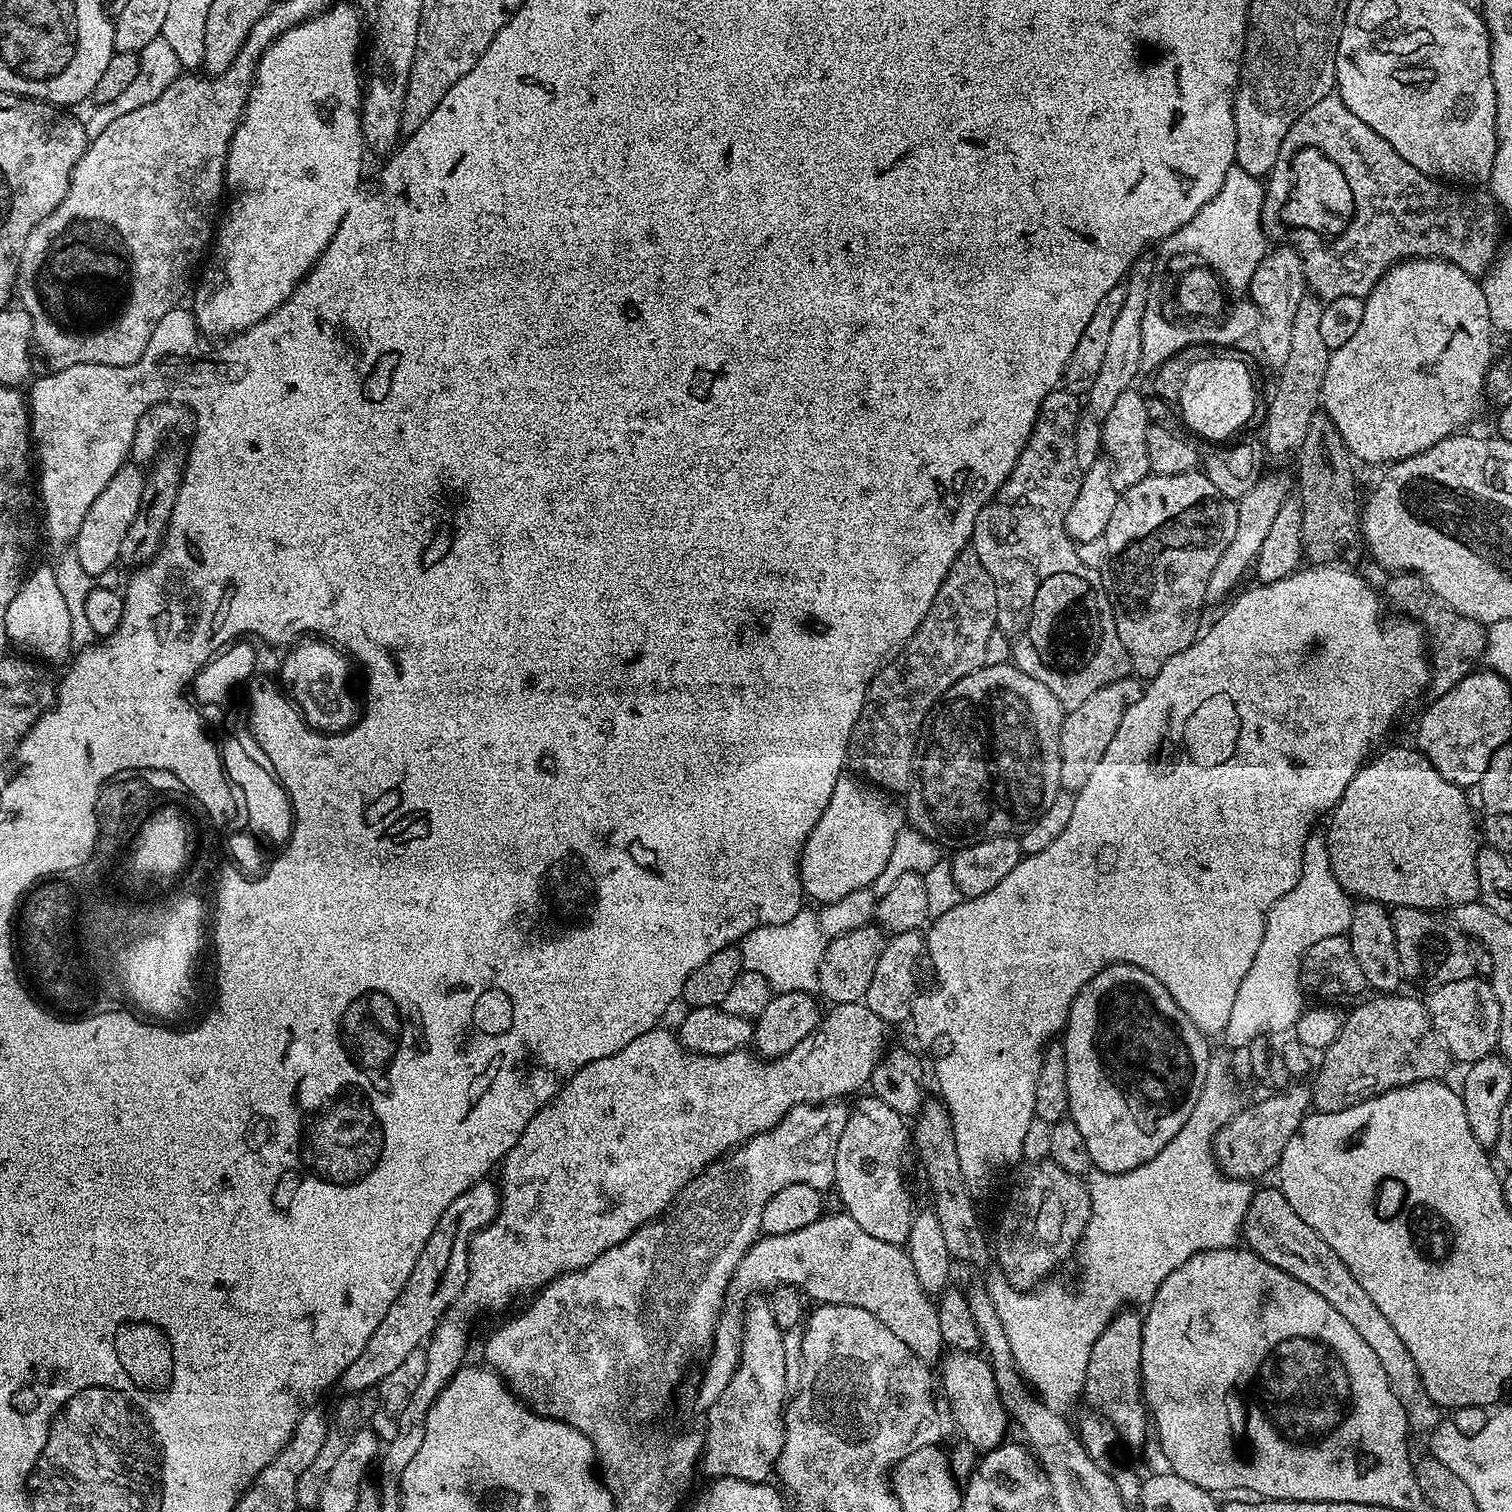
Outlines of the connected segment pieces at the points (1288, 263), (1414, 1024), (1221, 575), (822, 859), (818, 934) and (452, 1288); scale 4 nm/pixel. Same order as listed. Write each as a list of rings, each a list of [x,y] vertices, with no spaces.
[[[1290,246],[1277,247],[1278,250],[1272,253],[1265,253],[1262,262],[1251,276],[1251,286],[1248,291],[1249,299],[1256,307],[1260,321],[1256,324],[1254,340],[1257,340],[1258,346],[1266,363],[1273,370],[1283,368],[1286,357],[1290,354],[1291,345],[1291,327],[1294,322],[1295,311],[1298,310],[1298,303],[1306,295],[1306,281],[1304,278],[1304,267],[1301,266],[1301,258]]]
[[[1373,995],[1373,1000],[1343,1017],[1339,1034],[1323,1050],[1316,1077],[1310,1080],[1312,1108],[1317,1113],[1346,1110],[1373,1094],[1445,1075],[1450,1057],[1428,1023],[1425,1001],[1400,995]]]
[[[1268,474],[1260,479],[1236,504],[1238,530],[1234,530],[1234,538],[1231,539],[1230,546],[1222,550],[1222,558],[1218,558],[1218,563],[1210,573],[1210,582],[1206,582],[1204,599],[1209,605],[1216,604],[1219,600],[1227,601],[1233,595],[1232,590],[1235,584],[1243,578],[1244,571],[1247,568],[1249,571],[1255,565],[1258,550],[1262,550],[1262,538],[1266,538],[1270,525],[1274,522],[1282,502],[1288,495],[1287,486],[1278,477]]]
[[[842,774],[834,786],[834,794],[830,794],[830,802],[818,818],[814,830],[804,843],[804,852],[800,856],[800,881],[804,887],[804,895],[809,901],[817,900],[823,906],[830,902],[838,902],[838,898],[846,898],[846,894],[854,894],[854,890],[871,888],[872,883],[882,873],[887,858],[894,848],[898,834],[906,824],[906,816],[888,800],[883,791],[869,786],[863,779],[852,774]]]
[[[802,910],[778,926],[753,928],[738,942],[743,971],[757,972],[777,992],[815,993],[820,987],[818,966],[824,953],[826,937],[816,912]]]
[[[488,1178],[479,1180],[470,1186],[470,1190],[458,1194],[458,1198],[443,1212],[438,1225],[434,1226],[434,1234],[430,1234],[430,1242],[426,1242],[422,1254],[418,1254],[418,1262],[414,1262],[414,1270],[410,1278],[406,1278],[406,1286],[402,1286],[394,1306],[386,1310],[386,1318],[378,1322],[378,1330],[370,1334],[370,1342],[366,1342],[362,1354],[358,1354],[358,1358],[354,1358],[340,1376],[338,1388],[344,1394],[375,1389],[386,1374],[392,1373],[413,1350],[427,1341],[449,1313],[451,1308],[448,1307],[459,1301],[468,1280],[468,1243],[474,1233],[491,1224],[500,1212],[500,1190],[490,1181]]]

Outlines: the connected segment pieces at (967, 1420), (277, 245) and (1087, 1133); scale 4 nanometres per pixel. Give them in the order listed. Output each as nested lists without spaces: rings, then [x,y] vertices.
[[[949,1351],[947,1355],[939,1361],[940,1376],[938,1372],[938,1384],[944,1387],[944,1400],[948,1403],[948,1408],[952,1411],[952,1420],[956,1423],[956,1428],[968,1439],[968,1444],[972,1448],[977,1448],[977,1453],[989,1452],[992,1448],[1005,1443],[1004,1431],[1010,1425],[1008,1409],[1000,1401],[1000,1391],[996,1385],[996,1379],[992,1373],[991,1363],[983,1355],[976,1352],[954,1352]]]
[[[340,2],[333,3],[331,8],[324,9],[319,16],[313,16],[311,20],[303,20],[298,26],[294,26],[290,30],[283,32],[274,43],[263,54],[260,55],[260,60],[256,64],[256,76],[252,79],[252,89],[248,91],[248,105],[244,107],[244,113],[240,115],[240,124],[236,127],[236,133],[232,135],[232,141],[228,144],[228,157],[226,158],[226,166],[224,167],[224,183],[226,185],[227,195],[232,195],[232,201],[228,204],[228,213],[224,216],[224,221],[219,221],[218,231],[214,236],[214,248],[216,244],[216,257],[212,260],[212,268],[208,268],[204,272],[204,281],[196,288],[196,297],[192,300],[190,311],[196,317],[196,324],[200,327],[201,333],[205,337],[208,336],[224,336],[220,338],[228,338],[233,334],[244,332],[250,326],[254,326],[258,322],[262,322],[262,318],[266,318],[274,310],[278,310],[278,306],[282,306],[282,302],[286,302],[286,298],[290,298],[290,294],[299,286],[301,280],[315,266],[316,260],[326,250],[326,246],[330,246],[330,242],[334,238],[334,234],[338,230],[338,226],[342,222],[342,218],[346,218],[346,210],[350,210],[350,202],[361,191],[362,183],[360,184],[360,171],[364,168],[364,156],[366,157],[366,149],[364,147],[364,139],[362,138],[362,126],[360,125],[360,97],[362,95],[362,64],[356,59],[361,59],[362,48],[360,52],[360,28],[362,32],[362,16],[355,7],[352,8],[348,4],[340,4]]]
[[[1111,964],[1098,974],[1094,974],[1094,978],[1090,978],[1090,982],[1086,982],[1086,986],[1082,986],[1078,998],[1074,998],[1074,1002],[1070,1006],[1068,1022],[1062,1029],[1062,1043],[1066,1054],[1068,1116],[1074,1122],[1074,1126],[1078,1126],[1078,1134],[1082,1134],[1082,1142],[1086,1142],[1086,1151],[1090,1153],[1095,1171],[1106,1174],[1122,1174],[1134,1170],[1154,1159],[1172,1141],[1174,1134],[1178,1134],[1178,1130],[1182,1130],[1182,1126],[1186,1126],[1186,1122],[1190,1118],[1190,1110],[1194,1110],[1195,1104],[1198,1103],[1198,1094],[1202,1094],[1206,1082],[1206,1066],[1210,1055],[1208,1040],[1209,1037],[1198,1031],[1190,1022],[1190,1018],[1186,1018],[1186,1014],[1180,1009],[1178,1002],[1174,1002],[1170,990],[1166,990],[1166,986],[1162,986],[1162,982],[1158,982],[1158,978],[1154,978],[1154,974],[1146,974],[1146,970],[1142,970],[1138,966]]]

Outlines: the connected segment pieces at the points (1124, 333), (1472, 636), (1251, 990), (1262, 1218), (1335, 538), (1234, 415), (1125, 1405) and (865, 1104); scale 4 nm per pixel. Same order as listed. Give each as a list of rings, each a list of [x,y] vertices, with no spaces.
[[[1141,258],[1133,263],[1127,277],[1126,283],[1123,285],[1124,301],[1122,302],[1122,310],[1118,310],[1118,318],[1114,318],[1114,326],[1110,326],[1110,334],[1106,334],[1106,350],[1102,353],[1102,366],[1098,366],[1098,374],[1094,374],[1094,386],[1090,386],[1090,390],[1086,393],[1086,404],[1090,409],[1091,415],[1096,418],[1102,418],[1106,414],[1110,414],[1114,401],[1133,387],[1132,384],[1136,380],[1136,375],[1141,375],[1142,360],[1142,318],[1146,314],[1146,298],[1148,297],[1148,286],[1154,275],[1154,264],[1151,259]]]
[[[1401,572],[1387,577],[1388,585],[1382,588],[1383,595],[1397,608],[1397,613],[1411,618],[1424,629],[1426,644],[1430,649],[1430,679],[1426,689],[1429,697],[1435,698],[1454,690],[1462,678],[1466,678],[1481,663],[1488,647],[1485,625],[1466,618],[1452,608],[1447,608],[1428,591],[1428,585],[1411,572]]]
[[[1316,835],[1306,838],[1298,886],[1274,902],[1268,912],[1262,946],[1258,946],[1258,954],[1254,954],[1254,962],[1250,962],[1250,970],[1246,970],[1246,978],[1242,978],[1242,986],[1238,986],[1230,1022],[1226,1022],[1222,1033],[1229,1049],[1244,1050],[1253,1039],[1268,1032],[1295,1029],[1296,1021],[1306,1008],[1306,996],[1300,987],[1300,963],[1306,950],[1310,950],[1314,942],[1322,942],[1322,938],[1343,937],[1348,931],[1354,900],[1338,886],[1334,870],[1330,870],[1327,839]]]
[[[1257,1187],[1253,1191],[1252,1201],[1244,1215],[1242,1240],[1254,1254],[1270,1262],[1270,1266],[1278,1266],[1278,1270],[1290,1274],[1290,1278],[1298,1278],[1298,1282],[1302,1282],[1302,1286],[1310,1286],[1314,1294],[1322,1294],[1322,1298],[1326,1298],[1326,1302],[1330,1302],[1330,1306],[1334,1306],[1334,1310],[1338,1310],[1338,1314],[1354,1326],[1354,1331],[1378,1357],[1382,1370],[1386,1370],[1386,1382],[1390,1382],[1390,1390],[1394,1390],[1398,1402],[1402,1402],[1402,1410],[1406,1410],[1408,1426],[1413,1433],[1431,1433],[1441,1423],[1442,1409],[1432,1401],[1430,1394],[1426,1394],[1422,1374],[1418,1374],[1418,1366],[1414,1366],[1414,1358],[1410,1358],[1406,1342],[1398,1338],[1394,1326],[1390,1326],[1382,1310],[1374,1306],[1370,1294],[1358,1286],[1354,1274],[1346,1270],[1342,1258],[1338,1258],[1338,1254],[1334,1254],[1334,1250],[1330,1250],[1330,1246],[1326,1246],[1326,1242],[1322,1242],[1322,1238],[1318,1238],[1318,1234],[1310,1230],[1302,1218],[1298,1218],[1298,1214],[1294,1214],[1294,1206],[1286,1202],[1279,1187]]]
[[[1317,410],[1314,418],[1308,423],[1306,438],[1295,453],[1294,461],[1300,467],[1300,493],[1298,499],[1302,506],[1302,546],[1304,556],[1312,564],[1326,564],[1337,559],[1340,548],[1352,548],[1358,544],[1358,500],[1356,504],[1356,476],[1352,473],[1354,457],[1344,445],[1342,434],[1334,422],[1322,410]]]
[[[1209,354],[1205,361],[1190,366],[1178,401],[1180,416],[1189,428],[1187,431],[1197,432],[1204,440],[1216,440],[1212,442],[1224,442],[1235,437],[1232,435],[1256,412],[1252,372],[1251,367],[1235,361],[1231,354]]]
[[[1121,1310],[1108,1323],[1098,1342],[1094,1342],[1094,1350],[1090,1350],[1090,1366],[1086,1366],[1082,1393],[1083,1399],[1088,1399],[1092,1407],[1089,1409],[1116,1431],[1119,1443],[1129,1444],[1132,1448],[1142,1447],[1144,1438],[1150,1434],[1150,1413],[1140,1383],[1143,1325],[1141,1313],[1136,1310]]]
[[[871,1094],[864,1095],[856,1105],[851,1105],[846,1130],[842,1130],[842,1138],[838,1138],[834,1192],[840,1195],[846,1215],[854,1218],[866,1234],[881,1242],[904,1246],[914,1215],[912,1196],[904,1185],[904,1151],[910,1148],[910,1128],[905,1117],[890,1110],[886,1102]]]

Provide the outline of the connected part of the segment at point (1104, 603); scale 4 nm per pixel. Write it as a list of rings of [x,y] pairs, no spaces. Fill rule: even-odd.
[[[1057,390],[1046,394],[1046,398],[1036,414],[1032,433],[1028,435],[1028,444],[1022,450],[1022,454],[1018,458],[1014,470],[1006,478],[1006,482],[978,514],[970,541],[971,551],[978,554],[978,562],[982,562],[982,566],[986,566],[986,574],[990,574],[990,578],[994,578],[994,586],[998,594],[996,623],[998,631],[1006,634],[1008,639],[1011,663],[1021,668],[1026,674],[1030,674],[1030,678],[1038,678],[1038,682],[1042,682],[1042,686],[1046,686],[1046,690],[1050,690],[1050,694],[1054,694],[1054,698],[1058,700],[1065,713],[1072,712],[1078,706],[1082,706],[1082,702],[1086,702],[1086,698],[1090,698],[1090,694],[1094,694],[1094,690],[1102,690],[1102,686],[1106,686],[1110,682],[1129,679],[1132,672],[1132,663],[1126,654],[1126,646],[1122,646],[1122,638],[1118,638],[1118,630],[1112,617],[1112,603],[1108,600],[1108,592],[1104,589],[1099,571],[1082,563],[1082,558],[1078,558],[1076,544],[1069,538],[1067,530],[1064,529],[1064,519],[1070,506],[1074,504],[1074,498],[1078,498],[1082,479],[1082,471],[1074,454],[1075,426],[1082,415],[1080,404],[1081,401],[1073,392]]]

